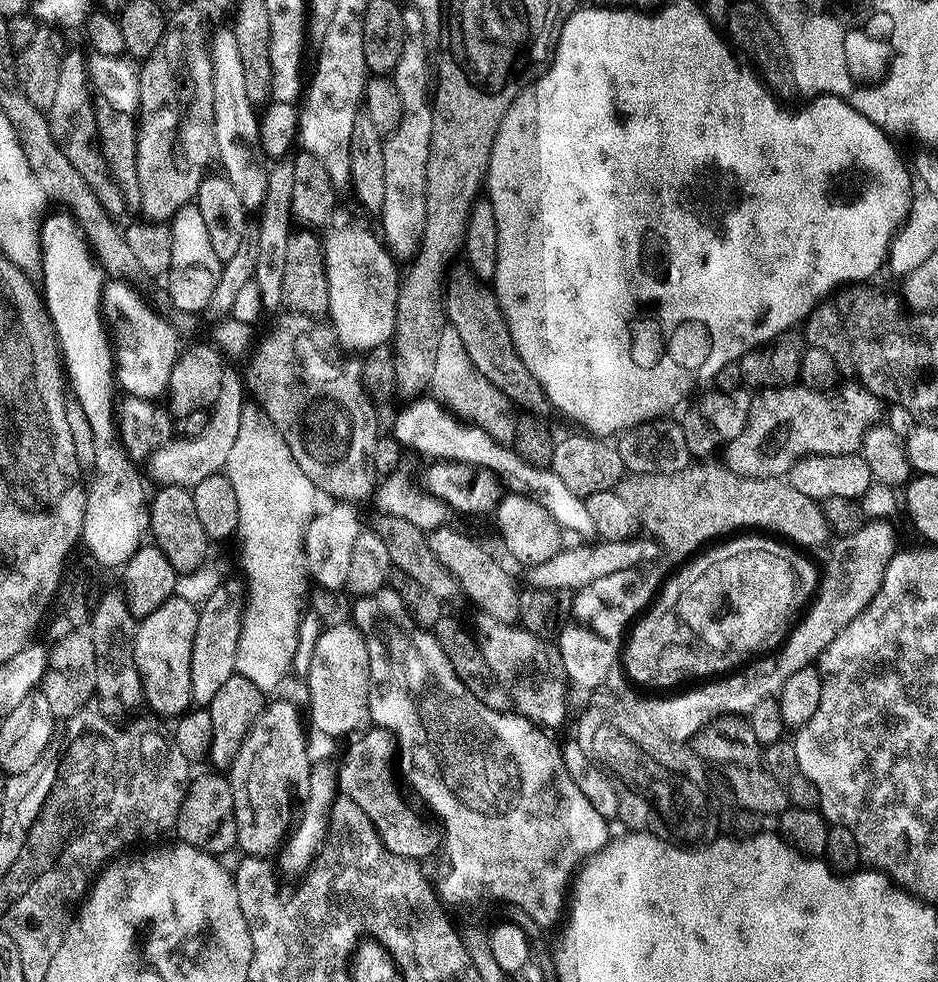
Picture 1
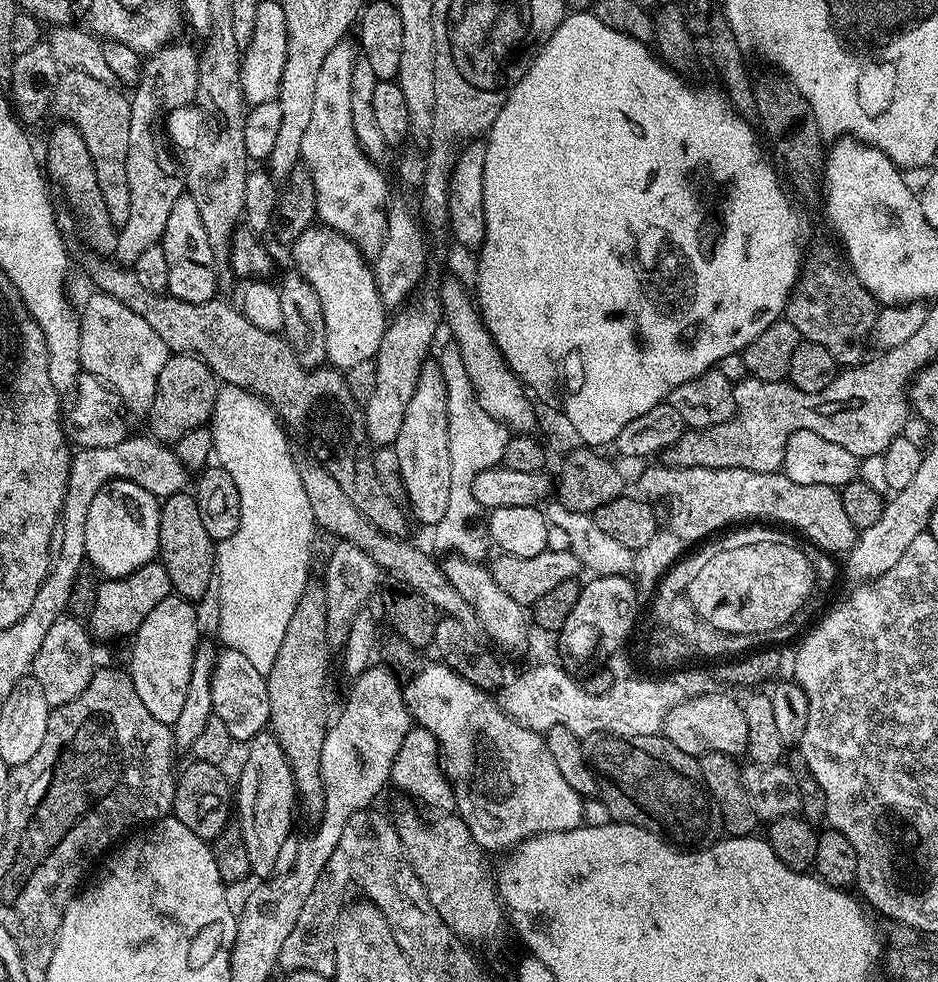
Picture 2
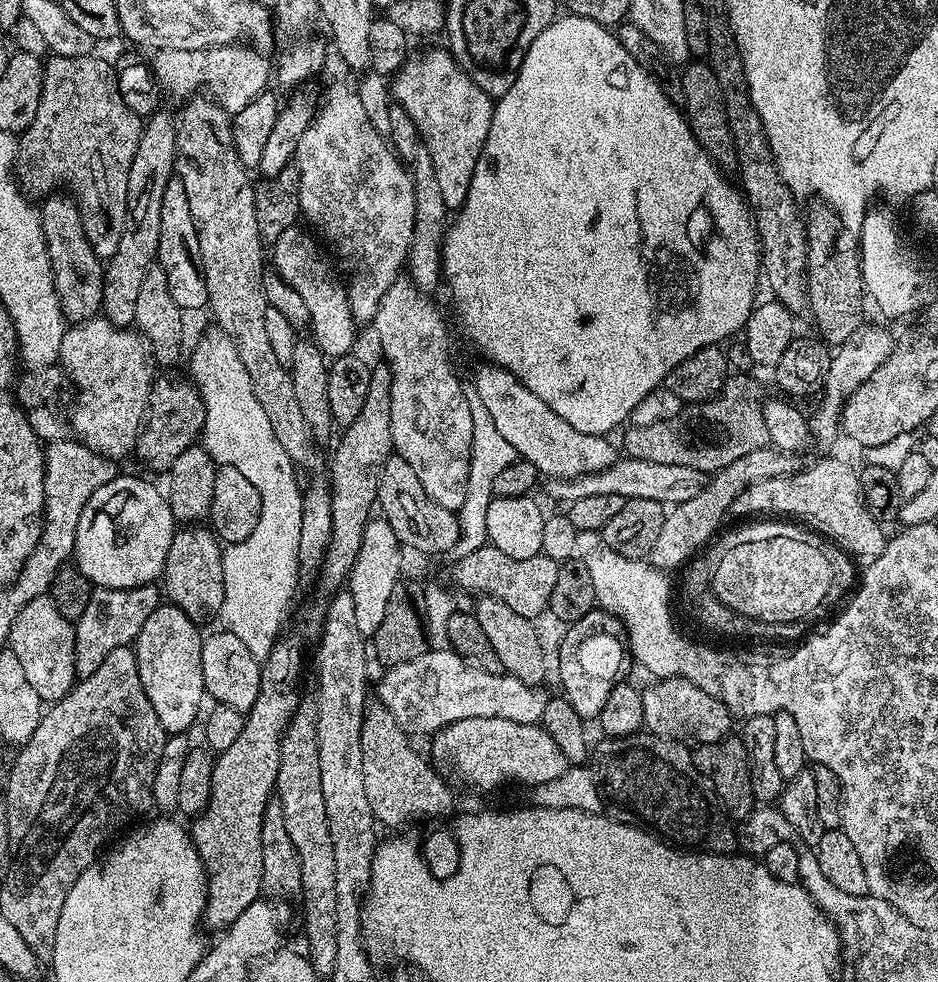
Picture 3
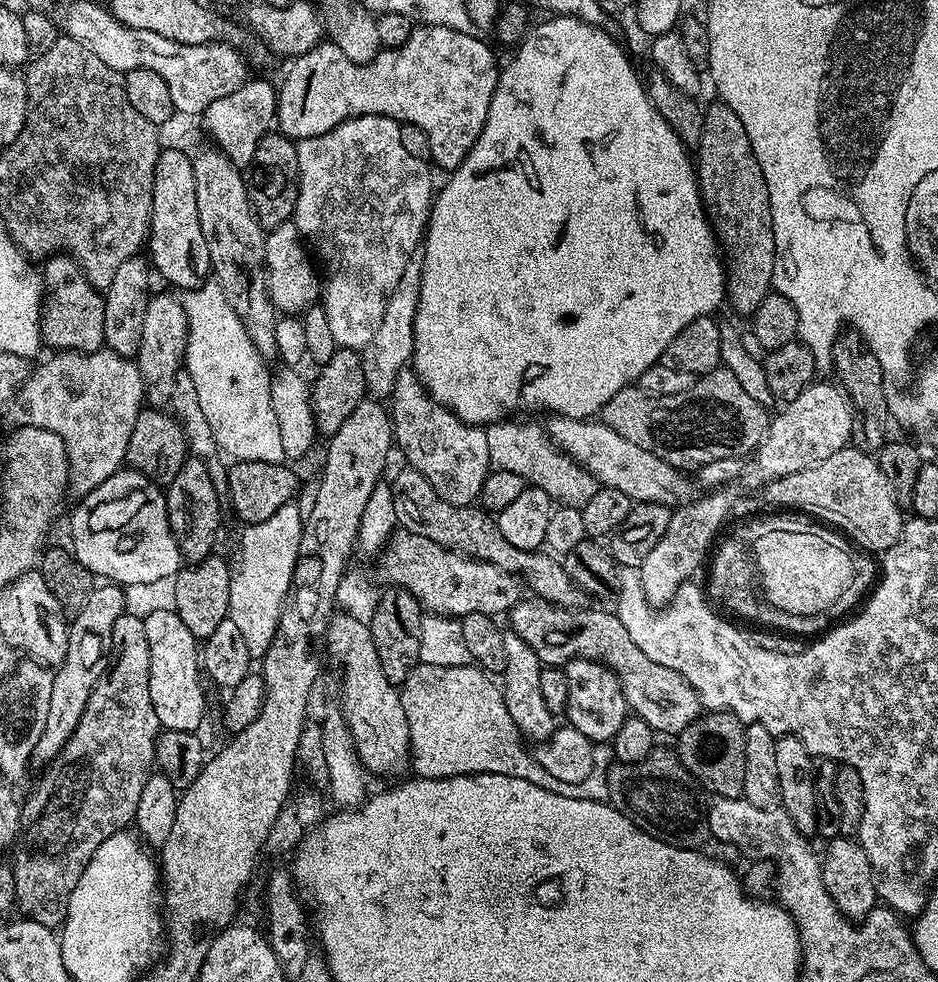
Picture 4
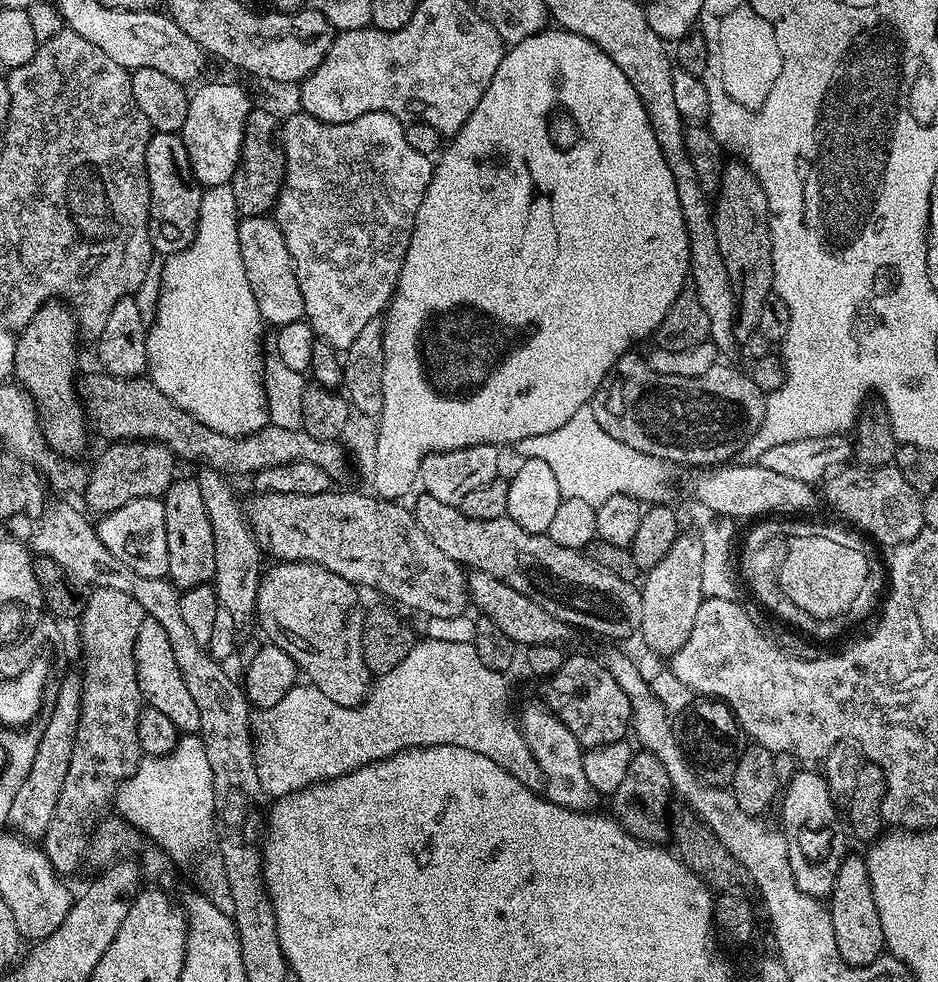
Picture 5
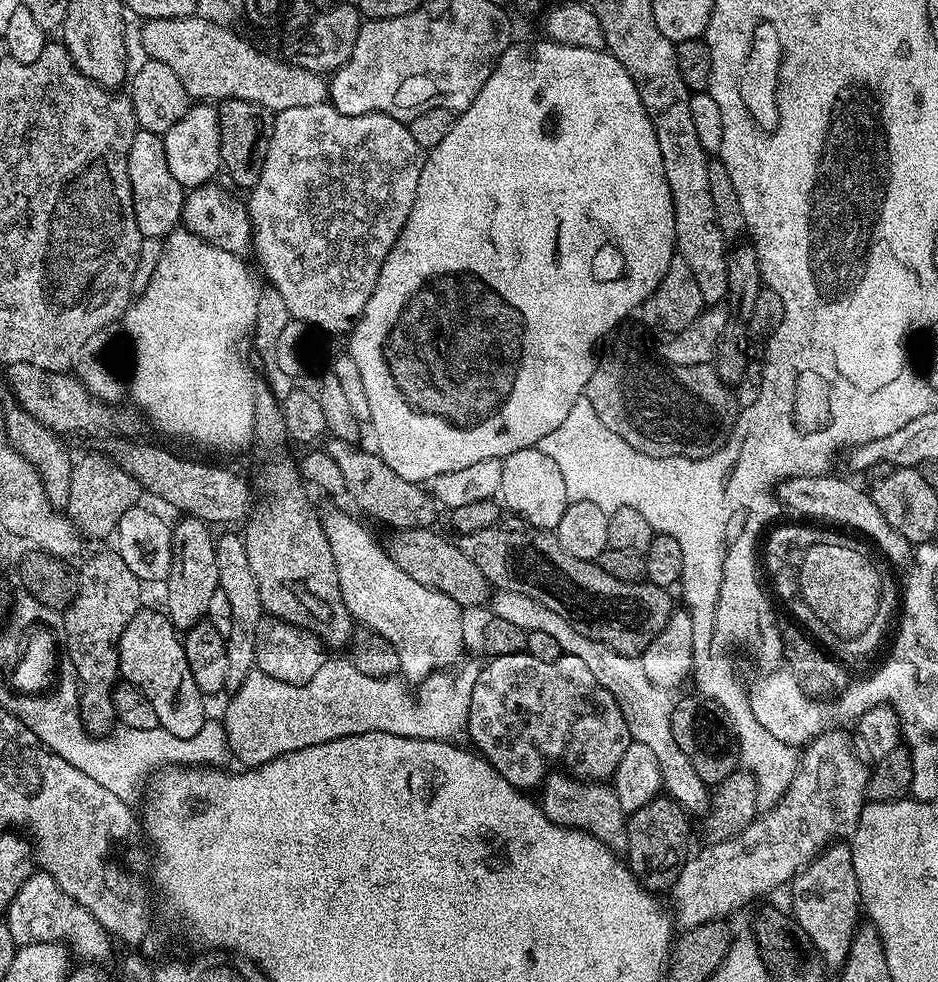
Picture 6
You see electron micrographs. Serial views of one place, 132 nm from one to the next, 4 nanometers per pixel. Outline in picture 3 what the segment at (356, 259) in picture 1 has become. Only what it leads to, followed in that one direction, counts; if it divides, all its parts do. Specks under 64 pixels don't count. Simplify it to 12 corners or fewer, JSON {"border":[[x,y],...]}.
{"border":[[282,230],[271,267],[310,310],[325,357],[353,351],[358,325],[313,233]]}

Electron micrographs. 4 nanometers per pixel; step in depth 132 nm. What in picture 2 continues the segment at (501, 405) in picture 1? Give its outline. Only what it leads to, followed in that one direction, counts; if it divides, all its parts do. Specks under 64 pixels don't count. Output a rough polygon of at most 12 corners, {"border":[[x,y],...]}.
{"border":[[442,349],[450,502],[445,553],[484,562],[490,537],[471,486],[510,432],[482,410],[462,354]]}

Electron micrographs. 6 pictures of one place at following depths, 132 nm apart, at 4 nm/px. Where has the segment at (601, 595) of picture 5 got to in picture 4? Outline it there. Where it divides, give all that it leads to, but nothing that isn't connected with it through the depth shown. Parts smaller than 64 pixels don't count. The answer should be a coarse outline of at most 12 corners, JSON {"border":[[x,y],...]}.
{"border":[[407,466],[390,480],[396,523],[519,574],[533,597],[577,607],[544,550],[510,546],[483,508],[454,506]]}

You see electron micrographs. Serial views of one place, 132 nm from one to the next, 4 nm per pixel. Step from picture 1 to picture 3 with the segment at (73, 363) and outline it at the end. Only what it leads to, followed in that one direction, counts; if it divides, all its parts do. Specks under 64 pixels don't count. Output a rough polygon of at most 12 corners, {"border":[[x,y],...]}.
{"border":[[118,474],[78,518],[74,567],[97,588],[159,581],[165,493]]}

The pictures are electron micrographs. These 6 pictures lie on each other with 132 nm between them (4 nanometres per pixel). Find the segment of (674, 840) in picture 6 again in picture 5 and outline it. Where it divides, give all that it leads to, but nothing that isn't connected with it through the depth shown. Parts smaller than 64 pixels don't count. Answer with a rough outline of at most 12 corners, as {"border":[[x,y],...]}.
{"border":[[640,750],[611,793],[632,836],[664,842],[674,800],[670,774]]}

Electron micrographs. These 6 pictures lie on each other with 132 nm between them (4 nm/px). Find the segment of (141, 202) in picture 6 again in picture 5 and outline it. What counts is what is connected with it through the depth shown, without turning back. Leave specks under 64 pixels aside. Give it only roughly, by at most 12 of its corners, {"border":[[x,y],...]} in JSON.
{"border":[[182,138],[146,146],[148,237],[167,258],[196,233],[202,185]]}

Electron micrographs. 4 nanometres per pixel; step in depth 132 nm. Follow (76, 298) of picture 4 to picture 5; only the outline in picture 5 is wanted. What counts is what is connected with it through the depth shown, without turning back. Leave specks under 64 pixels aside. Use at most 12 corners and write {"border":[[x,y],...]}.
{"border":[[54,299],[20,329],[15,383],[53,452],[84,444],[76,313]]}

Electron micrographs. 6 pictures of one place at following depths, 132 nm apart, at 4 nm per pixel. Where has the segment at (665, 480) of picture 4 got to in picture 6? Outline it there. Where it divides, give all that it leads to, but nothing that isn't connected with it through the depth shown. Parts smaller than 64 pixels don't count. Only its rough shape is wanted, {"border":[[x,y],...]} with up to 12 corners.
{"border":[[791,476],[774,495],[797,517],[851,530],[914,555],[871,495],[840,476]]}

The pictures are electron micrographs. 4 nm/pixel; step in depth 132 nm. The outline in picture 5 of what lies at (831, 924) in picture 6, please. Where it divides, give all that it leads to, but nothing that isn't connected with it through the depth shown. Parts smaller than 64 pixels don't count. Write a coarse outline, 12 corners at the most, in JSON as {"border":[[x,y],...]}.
{"border":[[819,771],[778,804],[794,882],[831,897],[849,837]]}

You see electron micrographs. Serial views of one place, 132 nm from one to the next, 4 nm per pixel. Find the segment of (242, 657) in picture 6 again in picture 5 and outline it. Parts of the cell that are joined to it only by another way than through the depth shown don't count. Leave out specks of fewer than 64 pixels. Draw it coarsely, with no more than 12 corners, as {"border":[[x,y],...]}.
{"border":[[195,473],[212,585],[238,626],[255,619],[262,550],[229,477]]}

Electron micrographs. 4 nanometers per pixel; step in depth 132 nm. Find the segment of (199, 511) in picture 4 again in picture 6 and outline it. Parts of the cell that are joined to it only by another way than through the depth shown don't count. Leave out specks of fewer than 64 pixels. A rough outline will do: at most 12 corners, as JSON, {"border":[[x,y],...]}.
{"border":[[184,514],[171,525],[163,607],[187,630],[220,591],[213,529]]}

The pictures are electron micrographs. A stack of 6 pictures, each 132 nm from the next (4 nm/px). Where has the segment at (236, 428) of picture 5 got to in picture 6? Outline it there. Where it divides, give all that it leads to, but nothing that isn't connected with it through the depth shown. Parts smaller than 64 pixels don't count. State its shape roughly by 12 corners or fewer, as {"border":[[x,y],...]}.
{"border":[[177,226],[122,325],[160,432],[253,439],[245,261]]}

